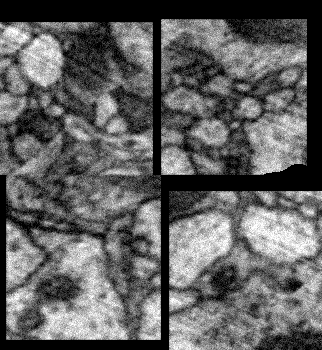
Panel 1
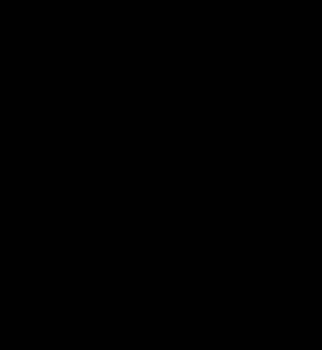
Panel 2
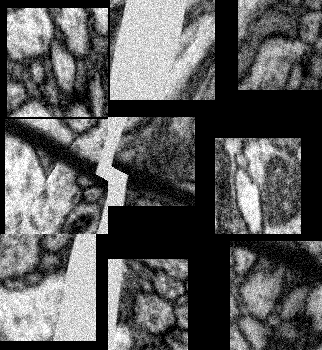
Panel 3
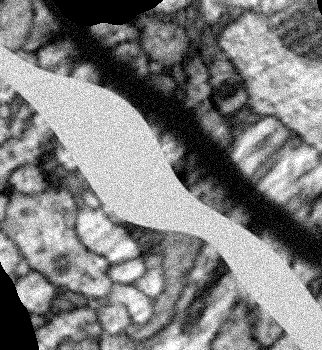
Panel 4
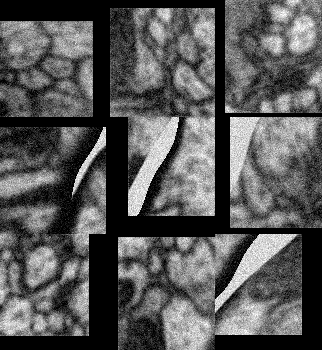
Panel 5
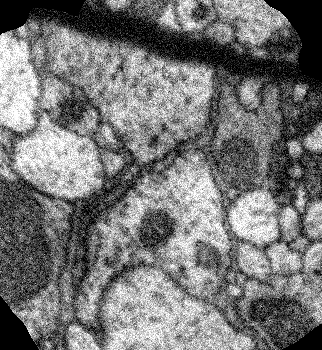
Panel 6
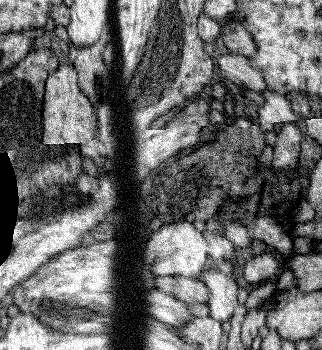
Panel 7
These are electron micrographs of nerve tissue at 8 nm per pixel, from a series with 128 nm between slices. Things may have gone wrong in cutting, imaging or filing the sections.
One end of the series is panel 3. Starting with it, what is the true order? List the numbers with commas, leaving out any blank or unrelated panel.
3, 4, 5, 7, 1, 6

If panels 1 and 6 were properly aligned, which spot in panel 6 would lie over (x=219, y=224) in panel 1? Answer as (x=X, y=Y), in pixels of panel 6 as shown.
(x=19, y=134)

